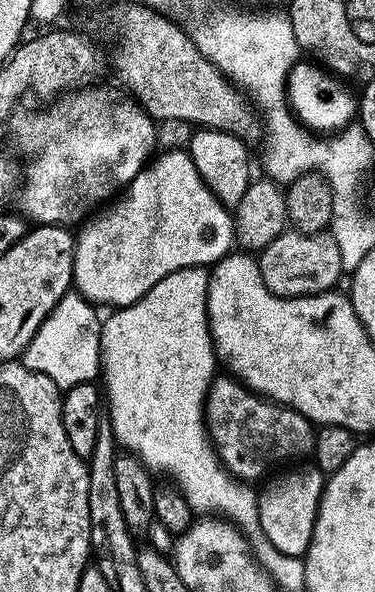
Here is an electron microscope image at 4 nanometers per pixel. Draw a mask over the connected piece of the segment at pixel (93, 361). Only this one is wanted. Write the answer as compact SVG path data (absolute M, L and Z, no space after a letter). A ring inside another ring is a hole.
M78 292L63 295L34 335L21 361L35 372L45 373L63 391L73 385L92 382L101 371L102 322L96 311Z

